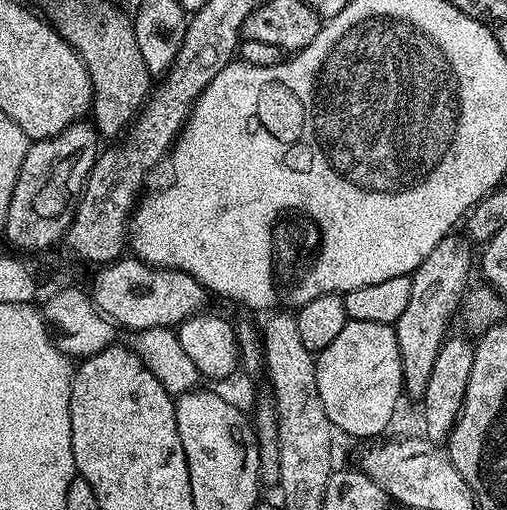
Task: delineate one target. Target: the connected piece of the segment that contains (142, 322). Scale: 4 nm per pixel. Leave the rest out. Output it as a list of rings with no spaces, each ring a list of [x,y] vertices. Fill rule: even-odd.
[[[120,259],[102,266],[89,288],[95,308],[120,330],[170,329],[178,327],[182,321],[188,321],[196,313],[204,312],[206,305],[203,304],[209,300],[209,294],[201,283],[197,283],[197,279],[182,273],[180,269],[157,269],[145,261],[127,260]]]

